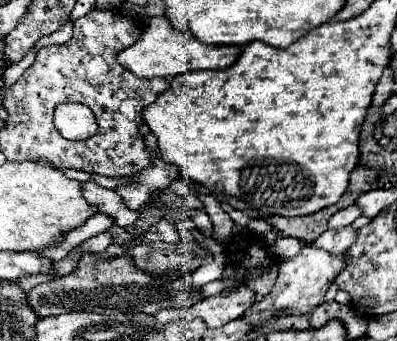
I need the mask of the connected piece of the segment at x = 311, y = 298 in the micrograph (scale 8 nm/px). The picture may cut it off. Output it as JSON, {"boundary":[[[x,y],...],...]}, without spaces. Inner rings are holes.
{"boundary":[[[305,245],[299,255],[291,257],[291,259],[283,259],[279,263],[279,277],[275,287],[271,289],[271,293],[265,297],[265,301],[251,305],[243,317],[249,321],[249,325],[265,325],[271,323],[279,317],[283,317],[283,313],[289,315],[303,315],[307,311],[311,311],[315,305],[323,303],[323,295],[329,287],[329,283],[333,283],[333,279],[339,275],[339,271],[345,267],[345,255],[329,255],[323,249]]]}

